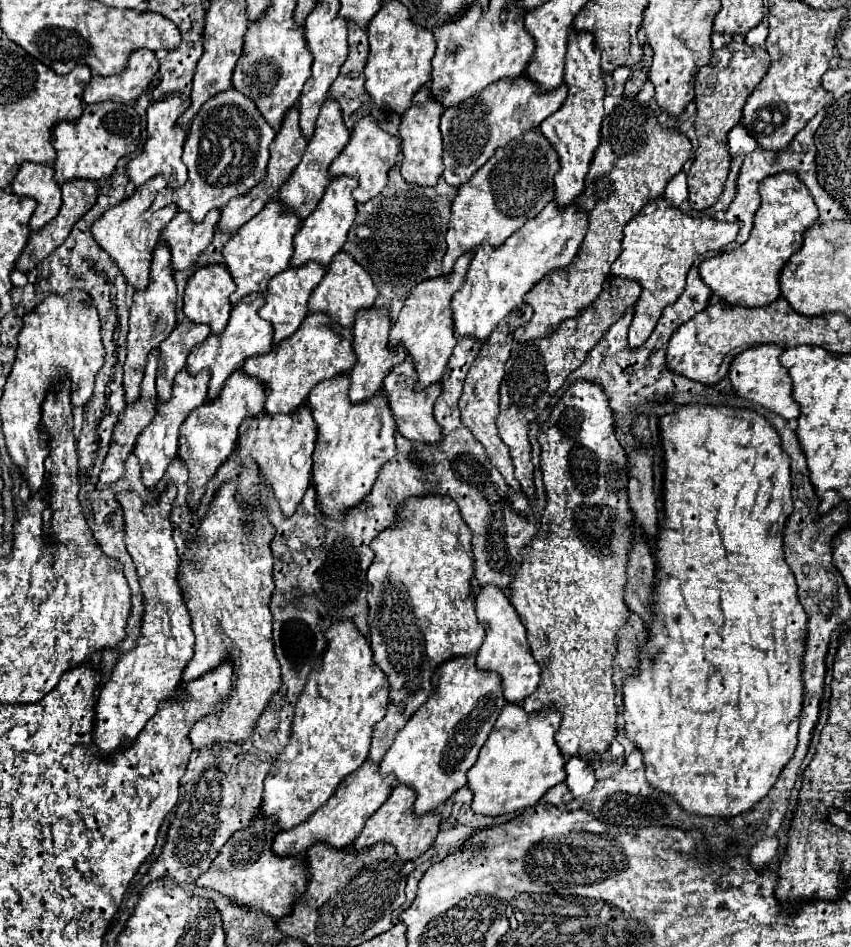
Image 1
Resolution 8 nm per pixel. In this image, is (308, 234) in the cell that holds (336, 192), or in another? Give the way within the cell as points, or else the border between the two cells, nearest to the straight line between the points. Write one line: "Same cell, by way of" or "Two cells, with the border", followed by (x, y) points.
Same cell, by way of (334, 202), (325, 205), (317, 231)

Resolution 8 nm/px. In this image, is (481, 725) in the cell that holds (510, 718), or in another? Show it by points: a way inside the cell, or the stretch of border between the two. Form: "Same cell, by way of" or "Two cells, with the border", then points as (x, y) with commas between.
Two cells, with the border (467, 786), (467, 771), (477, 761), (481, 747), (485, 744), (489, 733), (493, 730), (506, 704)

